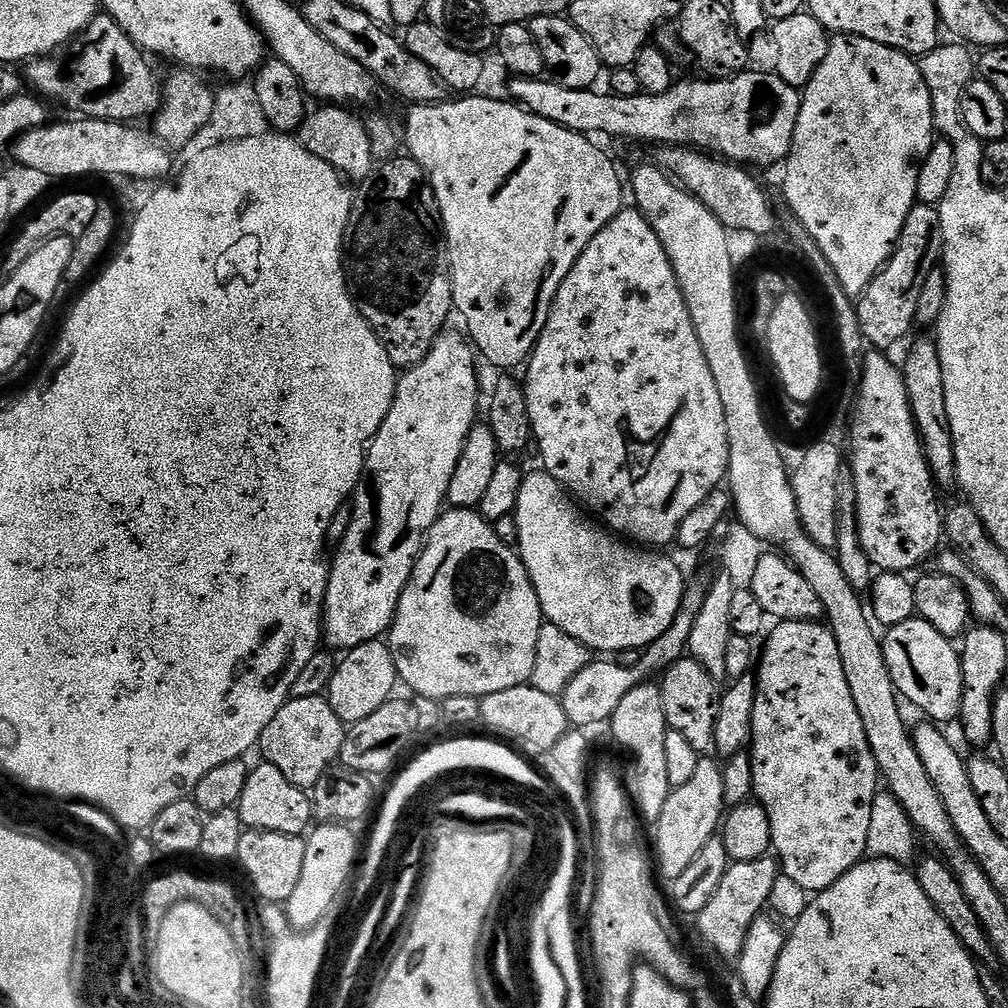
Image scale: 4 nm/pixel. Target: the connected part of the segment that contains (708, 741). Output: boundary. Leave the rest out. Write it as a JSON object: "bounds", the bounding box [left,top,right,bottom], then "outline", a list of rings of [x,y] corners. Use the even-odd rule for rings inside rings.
{"bounds":[658,658,720,753],"outline":[[[685,658],[668,667],[658,687],[662,698],[662,710],[666,714],[669,729],[682,734],[682,738],[686,738],[686,742],[690,742],[690,746],[694,746],[696,752],[711,753],[714,742],[714,722],[720,705],[717,681],[712,680],[710,674],[706,674],[706,670],[702,670],[702,666],[698,666],[696,660]]]}

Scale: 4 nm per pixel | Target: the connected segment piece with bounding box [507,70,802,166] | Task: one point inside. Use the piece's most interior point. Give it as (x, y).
(749, 118)

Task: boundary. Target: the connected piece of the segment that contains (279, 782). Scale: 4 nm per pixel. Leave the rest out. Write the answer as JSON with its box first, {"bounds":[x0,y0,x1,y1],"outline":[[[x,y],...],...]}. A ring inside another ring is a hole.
{"bounds":[238,762,314,836],"outline":[[[260,762],[257,768],[253,767],[249,771],[238,811],[245,829],[257,832],[304,836],[314,824],[311,795],[305,789],[294,786],[290,778],[286,778],[286,774],[278,770],[278,766],[267,762]]]}

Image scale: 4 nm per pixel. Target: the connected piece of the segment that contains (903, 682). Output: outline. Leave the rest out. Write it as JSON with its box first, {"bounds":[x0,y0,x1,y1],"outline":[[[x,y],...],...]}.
{"bounds":[883,618,964,726],"outline":[[[913,618],[902,622],[898,626],[887,629],[883,633],[884,657],[886,666],[890,670],[890,678],[894,682],[897,693],[905,701],[908,700],[920,712],[925,712],[929,721],[944,726],[947,720],[955,721],[960,715],[962,706],[962,690],[964,679],[962,678],[962,666],[960,665],[960,653],[957,645],[951,639],[944,637],[930,624],[921,618]]]}

